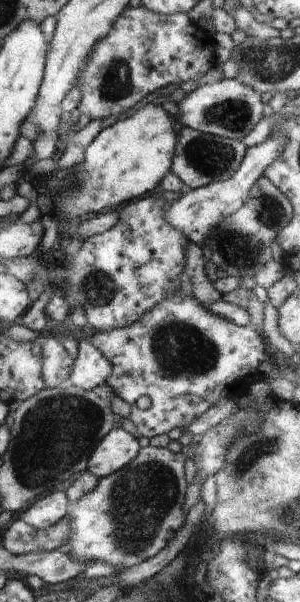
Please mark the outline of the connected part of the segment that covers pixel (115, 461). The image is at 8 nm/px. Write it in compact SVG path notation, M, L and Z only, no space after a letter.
M112 429L90 455L87 471L99 479L121 471L139 453L137 439L124 429Z

